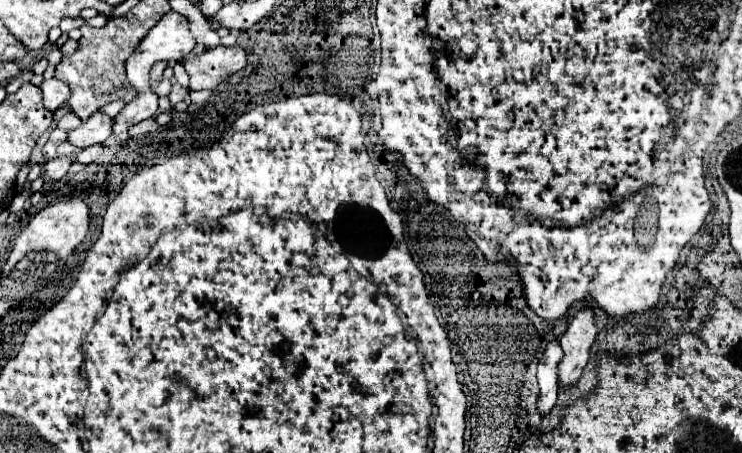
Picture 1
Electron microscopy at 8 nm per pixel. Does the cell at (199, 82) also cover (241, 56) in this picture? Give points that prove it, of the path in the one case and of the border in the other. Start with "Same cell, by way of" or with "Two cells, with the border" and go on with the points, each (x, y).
Same cell, by way of (206, 78)

